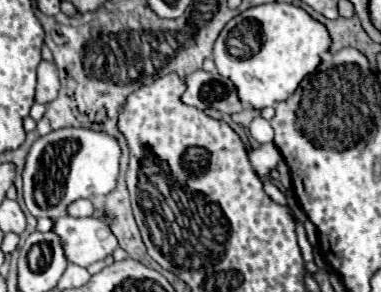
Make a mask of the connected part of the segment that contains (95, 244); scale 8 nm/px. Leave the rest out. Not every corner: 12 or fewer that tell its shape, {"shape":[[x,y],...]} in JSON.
{"shape":[[95,217],[53,223],[69,263],[89,267],[117,247]]}

